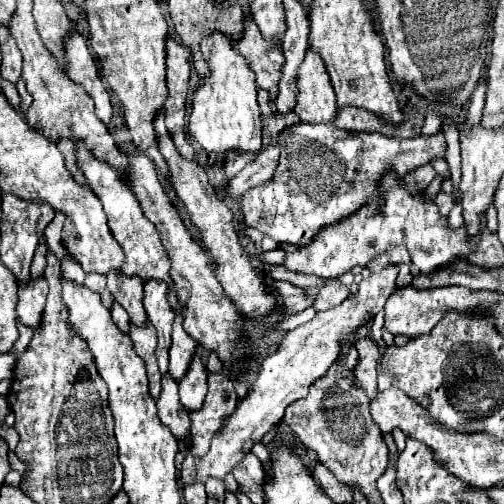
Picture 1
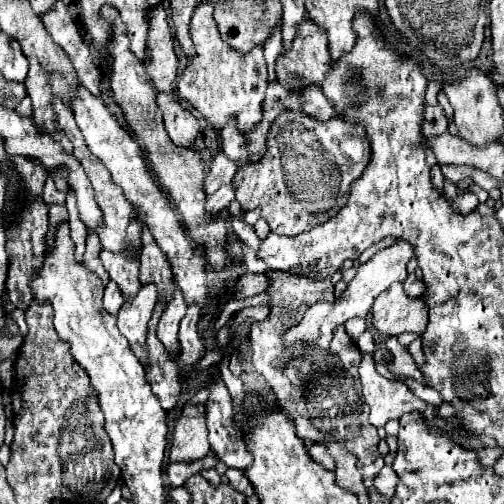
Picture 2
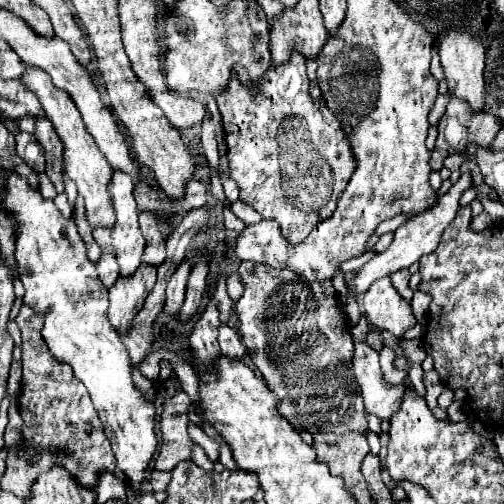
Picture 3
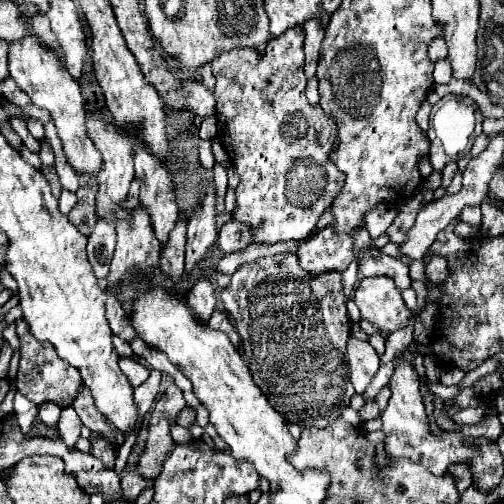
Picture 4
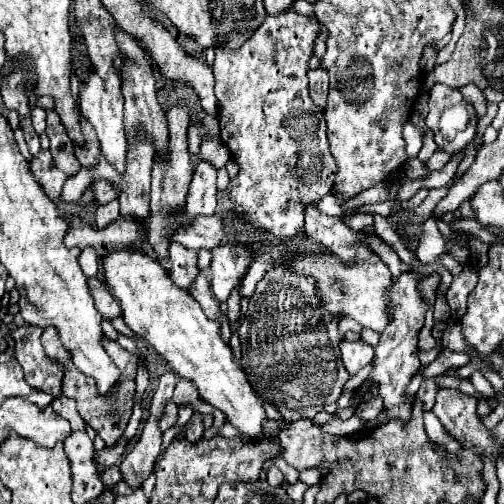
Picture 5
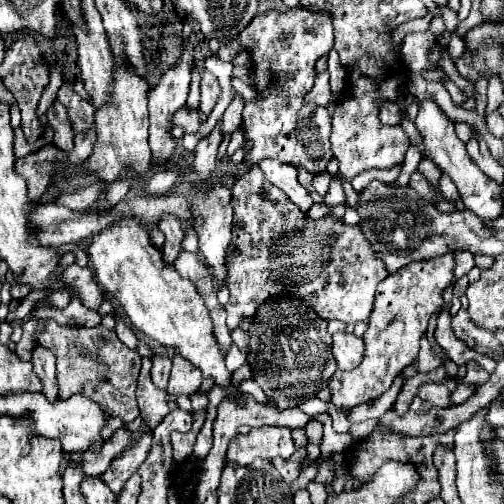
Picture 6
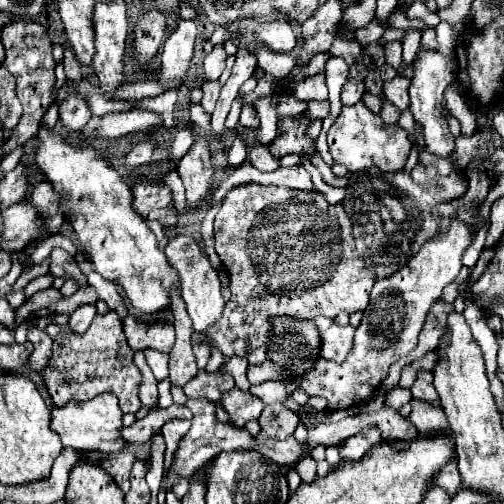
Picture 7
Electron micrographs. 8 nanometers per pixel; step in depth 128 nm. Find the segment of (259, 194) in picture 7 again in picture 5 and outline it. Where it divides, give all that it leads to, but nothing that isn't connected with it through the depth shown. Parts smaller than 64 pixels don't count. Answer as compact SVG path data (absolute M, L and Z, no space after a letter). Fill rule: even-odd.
M358 246L360 260L354 266L344 264L334 254L318 254L308 260L296 260L290 258L288 268L296 268L296 272L312 272L316 280L320 280L320 298L324 298L324 306L328 312L340 312L340 316L354 318L364 328L372 328L376 332L382 332L390 322L392 316L388 312L390 304L390 286L392 286L392 274L388 266L368 248ZM236 288L236 292L232 292L232 296L226 301L227 304L227 319L230 323L239 320L241 316L241 296L238 294L240 288Z

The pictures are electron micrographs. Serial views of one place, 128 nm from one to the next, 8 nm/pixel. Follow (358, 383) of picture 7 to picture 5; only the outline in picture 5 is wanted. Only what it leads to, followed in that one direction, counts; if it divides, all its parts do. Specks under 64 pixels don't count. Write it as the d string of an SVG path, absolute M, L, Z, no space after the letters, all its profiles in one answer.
M410 272L410 274L402 274L400 280L392 284L392 288L390 288L390 300L392 300L390 312L392 312L394 320L380 334L380 344L376 346L374 370L370 374L370 378L374 382L378 382L378 394L384 400L384 412L386 412L388 420L408 422L410 414L412 414L412 406L414 406L414 400L406 398L406 386L410 384L412 376L420 368L416 346L418 346L418 332L424 326L424 314L428 310L428 306L424 304L424 300L416 292L418 278L420 276L416 272Z

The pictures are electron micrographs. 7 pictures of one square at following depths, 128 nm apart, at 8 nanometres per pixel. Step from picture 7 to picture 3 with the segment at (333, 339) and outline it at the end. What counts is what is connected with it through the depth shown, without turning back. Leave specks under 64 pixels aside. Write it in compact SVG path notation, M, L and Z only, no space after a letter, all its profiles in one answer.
M356 344L352 368L366 410L378 420L390 420L390 416L400 408L406 388L402 384L394 386L384 380L378 362L378 352L368 344Z

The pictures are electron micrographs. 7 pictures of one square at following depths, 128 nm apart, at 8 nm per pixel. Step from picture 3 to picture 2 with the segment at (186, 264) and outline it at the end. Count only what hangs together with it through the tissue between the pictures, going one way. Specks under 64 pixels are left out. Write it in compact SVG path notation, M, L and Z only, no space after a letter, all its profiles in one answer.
M176 290L176 296L172 298L172 304L164 310L160 322L158 322L158 340L164 344L168 356L174 360L180 354L180 340L178 340L178 326L180 320L186 314L184 298L180 296L180 290Z

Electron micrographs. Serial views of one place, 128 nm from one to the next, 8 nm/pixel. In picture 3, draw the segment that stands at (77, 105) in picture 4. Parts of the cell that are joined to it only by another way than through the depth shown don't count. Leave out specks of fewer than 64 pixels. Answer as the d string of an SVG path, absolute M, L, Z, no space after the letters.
M28 68L22 76L22 82L28 84L28 88L32 88L32 92L36 92L46 118L54 124L58 136L64 142L64 172L68 178L72 178L78 186L80 196L86 200L86 218L88 224L92 228L112 228L116 224L116 214L114 214L114 206L112 206L112 196L108 192L108 184L112 180L112 170L108 168L108 164L104 164L104 156L100 156L100 150L96 148L92 136L88 136L88 132L84 132L84 124L80 120L80 112L76 112L76 104L72 104L72 98L66 96L66 92L60 92L52 80L48 80L48 76L44 76L44 72L36 70L36 68Z

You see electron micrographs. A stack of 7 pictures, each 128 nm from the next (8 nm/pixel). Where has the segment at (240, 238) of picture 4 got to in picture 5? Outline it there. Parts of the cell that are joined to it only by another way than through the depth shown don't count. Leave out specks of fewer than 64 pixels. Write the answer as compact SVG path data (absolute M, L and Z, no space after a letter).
M218 214L206 218L200 216L200 220L194 220L188 228L180 228L174 234L174 242L180 242L190 250L214 250L224 242L224 238L224 220Z

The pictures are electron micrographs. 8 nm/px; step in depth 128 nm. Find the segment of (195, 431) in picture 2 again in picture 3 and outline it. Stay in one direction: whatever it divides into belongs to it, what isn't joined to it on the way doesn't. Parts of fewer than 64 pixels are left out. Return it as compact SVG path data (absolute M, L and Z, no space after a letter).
M176 392L168 402L166 410L160 418L162 430L162 446L156 456L156 470L172 470L182 460L192 460L192 438L188 434L188 412L190 398L186 392Z

